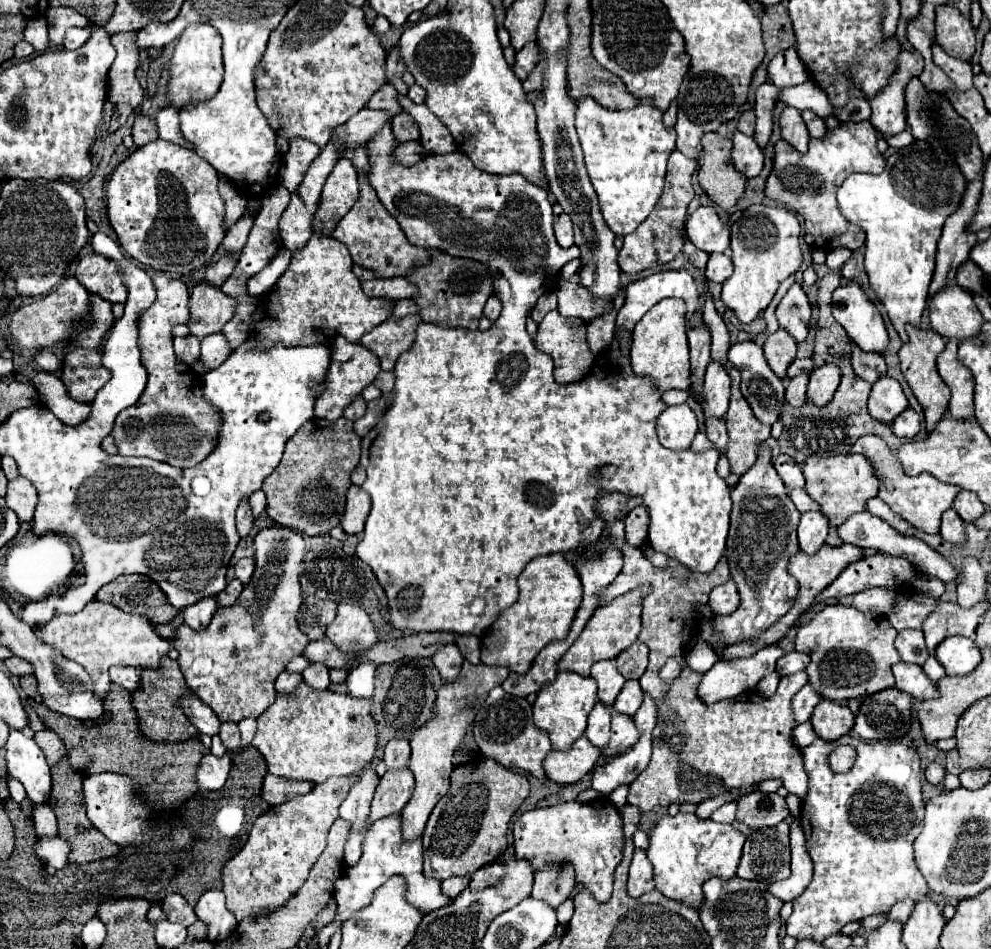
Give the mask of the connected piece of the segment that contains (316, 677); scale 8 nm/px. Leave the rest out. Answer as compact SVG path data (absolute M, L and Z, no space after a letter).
M311 663L303 673L303 681L315 689L315 691L325 691L329 687L329 669L323 667L323 663Z

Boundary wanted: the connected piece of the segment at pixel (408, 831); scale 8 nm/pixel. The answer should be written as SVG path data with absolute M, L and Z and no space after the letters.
M463 661L459 675L453 681L443 681L443 685L437 689L437 699L431 719L411 735L413 751L409 759L409 769L415 775L415 791L407 807L401 811L405 839L415 839L423 833L429 813L433 811L433 805L443 797L443 793L449 791L449 775L453 771L451 765L453 751L461 745L467 727L473 723L475 715L483 707L489 691L501 685L507 679L507 675L509 675L507 667L487 667L483 663L471 665L469 661Z

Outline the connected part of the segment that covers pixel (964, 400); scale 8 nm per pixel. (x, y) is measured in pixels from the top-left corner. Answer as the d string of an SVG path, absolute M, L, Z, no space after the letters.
M949 339L943 353L937 357L937 371L941 379L951 389L949 399L949 413L957 419L971 419L973 417L973 379L971 371L967 371L957 361L957 339Z

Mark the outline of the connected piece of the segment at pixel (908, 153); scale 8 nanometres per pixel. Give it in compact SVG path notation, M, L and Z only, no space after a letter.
M915 141L887 157L883 173L853 173L837 191L841 215L849 223L863 227L867 235L865 271L869 285L903 341L907 341L905 323L921 323L935 269L937 241L945 219L955 211L953 197L959 207L965 183L963 173L949 153L935 143Z

